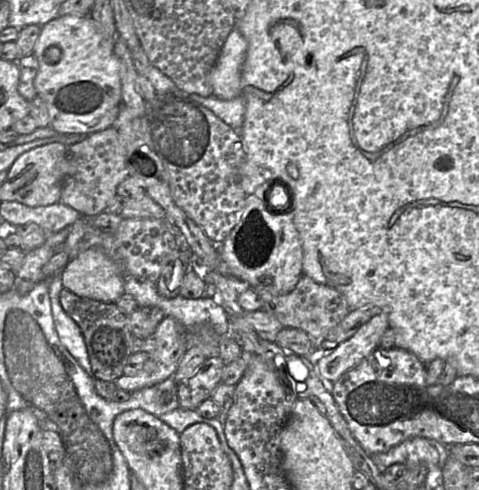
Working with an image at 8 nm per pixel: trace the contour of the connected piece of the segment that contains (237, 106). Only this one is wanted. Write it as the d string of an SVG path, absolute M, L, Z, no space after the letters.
M190 95L193 100L211 110L235 131L241 130L245 116L245 100L241 95L231 100L223 100L214 95L208 97Z

